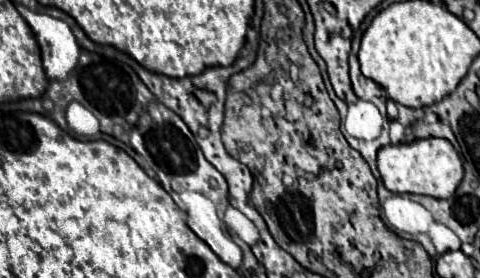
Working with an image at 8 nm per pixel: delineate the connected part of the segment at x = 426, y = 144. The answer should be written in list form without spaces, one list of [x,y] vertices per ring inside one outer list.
[[[440,138],[416,140],[410,144],[398,144],[398,146],[392,146],[392,144],[384,146],[378,152],[378,172],[382,176],[384,186],[390,192],[424,194],[440,200],[454,196],[458,184],[464,178],[464,168],[458,152],[448,140],[440,140]]]

